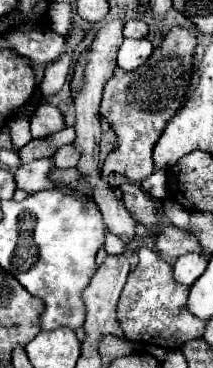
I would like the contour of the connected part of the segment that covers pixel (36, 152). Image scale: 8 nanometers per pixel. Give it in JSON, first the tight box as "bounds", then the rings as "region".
{"bounds":[19,126,75,164],"region":[[[67,126],[57,134],[51,134],[49,138],[39,138],[39,140],[31,140],[29,144],[25,144],[19,150],[19,156],[23,160],[23,164],[31,162],[31,160],[39,160],[39,158],[49,158],[53,156],[61,146],[65,144],[73,144],[75,142],[75,128]]]}

